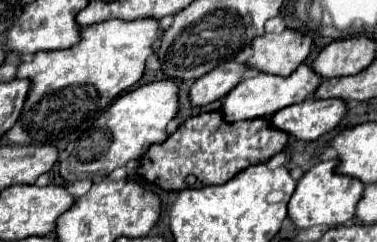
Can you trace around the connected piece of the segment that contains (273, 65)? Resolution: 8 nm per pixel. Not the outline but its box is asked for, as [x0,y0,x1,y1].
[247,28,313,76]

